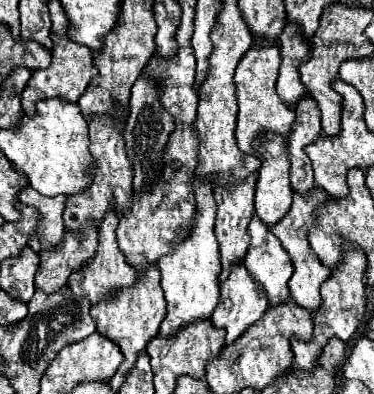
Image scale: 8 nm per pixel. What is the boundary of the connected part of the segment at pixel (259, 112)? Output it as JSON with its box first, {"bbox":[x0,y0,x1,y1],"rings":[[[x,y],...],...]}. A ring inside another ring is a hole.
{"bbox":[234,43,294,155],"rings":[[[272,43],[268,47],[252,45],[236,67],[234,85],[236,85],[236,99],[238,99],[238,123],[236,123],[234,135],[236,135],[236,143],[238,143],[240,151],[244,151],[244,153],[254,155],[252,143],[258,135],[262,135],[266,131],[274,131],[282,137],[290,135],[290,127],[294,123],[294,111],[276,93],[278,63],[280,63],[278,45]]]}

